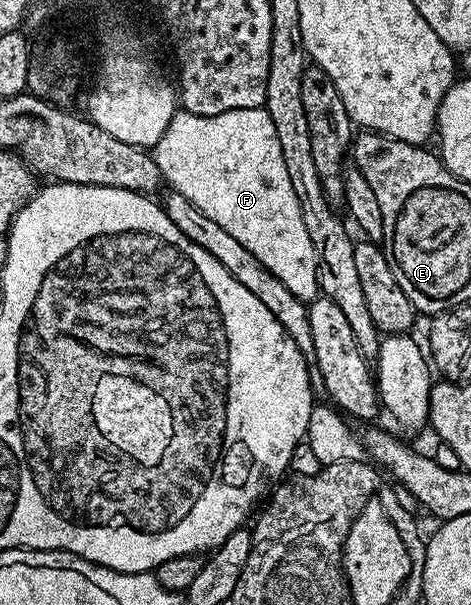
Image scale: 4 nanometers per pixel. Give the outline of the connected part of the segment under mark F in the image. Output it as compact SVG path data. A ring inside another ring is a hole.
M238 108L230 112L222 112L218 116L198 116L187 112L177 112L170 120L166 132L156 142L154 157L160 169L161 179L167 185L169 182L175 193L186 196L186 200L190 200L190 204L194 204L194 208L206 212L206 216L210 216L210 220L215 220L220 227L226 228L226 232L230 232L230 236L234 236L234 240L238 240L238 244L243 244L250 252L254 252L254 256L258 256L258 260L262 260L262 264L266 264L266 268L270 268L270 272L274 272L274 276L278 276L278 280L282 280L282 284L286 284L286 288L290 288L290 292L294 292L294 296L298 296L306 304L317 297L316 249L314 244L310 244L310 235L306 232L306 224L302 224L302 212L298 208L298 196L294 196L294 188L286 176L286 163L282 160L282 147L278 144L278 135L274 132L274 124L270 120L267 110L263 108Z

